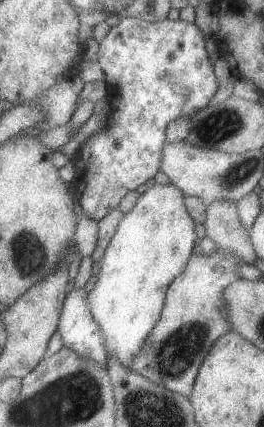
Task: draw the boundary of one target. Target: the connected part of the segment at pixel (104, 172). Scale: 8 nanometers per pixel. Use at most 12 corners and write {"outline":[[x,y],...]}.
{"outline":[[195,23],[102,38],[111,114],[73,162],[99,222],[160,167],[218,87]]}

